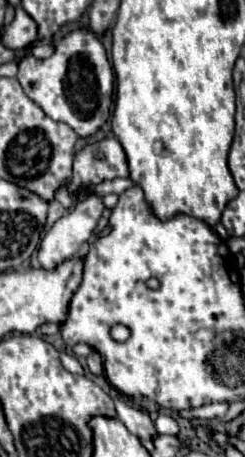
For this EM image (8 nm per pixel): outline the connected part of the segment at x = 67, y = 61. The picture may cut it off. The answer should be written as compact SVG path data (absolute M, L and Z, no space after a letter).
M79 29L69 33L65 39L55 41L55 53L49 59L21 59L17 79L31 101L35 101L53 121L69 125L83 139L95 135L109 117L113 69L107 61L103 43L93 31Z

